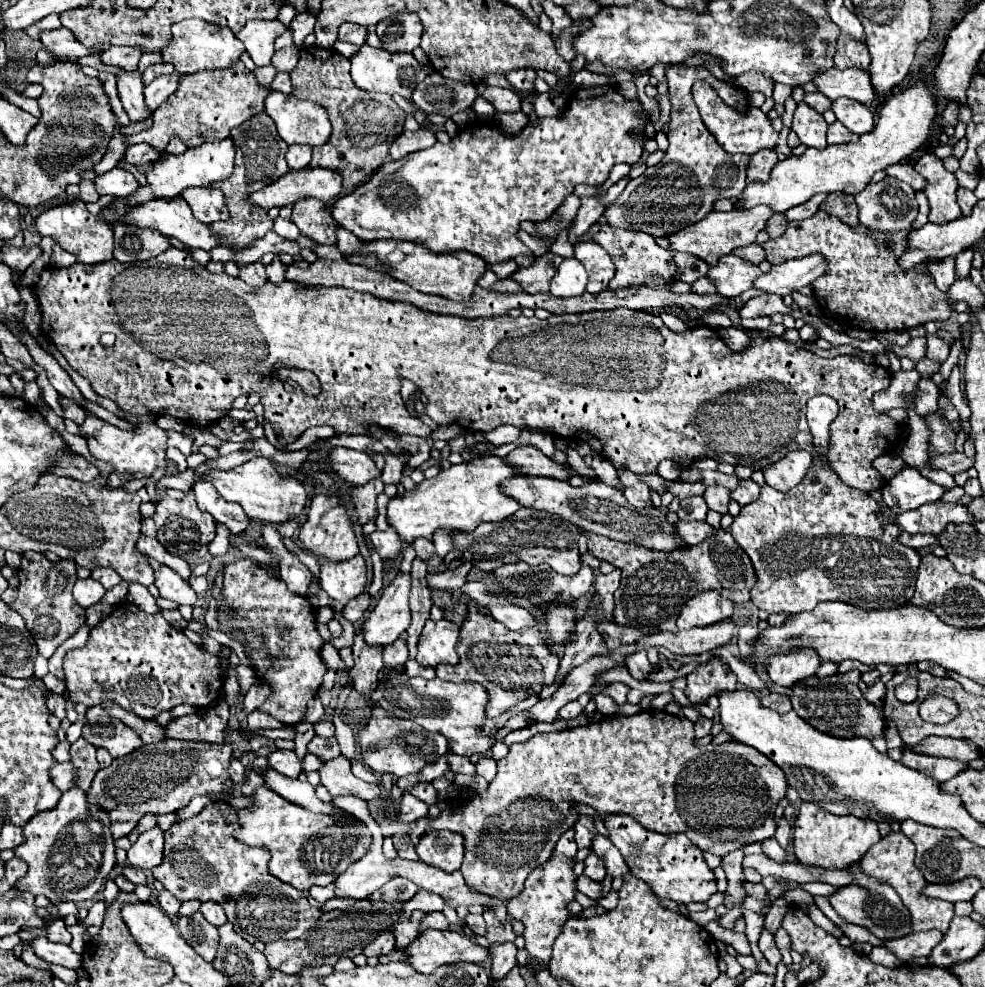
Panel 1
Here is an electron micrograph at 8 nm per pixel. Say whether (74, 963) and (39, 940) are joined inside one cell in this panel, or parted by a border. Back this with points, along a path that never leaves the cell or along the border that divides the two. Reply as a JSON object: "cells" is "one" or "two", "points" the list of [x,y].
{"cells":"one","points":[[56,949]]}

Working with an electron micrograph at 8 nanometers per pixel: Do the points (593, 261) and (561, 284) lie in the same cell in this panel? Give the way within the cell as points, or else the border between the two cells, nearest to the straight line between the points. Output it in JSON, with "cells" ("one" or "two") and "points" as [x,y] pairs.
{"cells":"two","points":[[574,257],[578,259],[578,261],[580,261],[580,263],[582,263],[582,265],[586,268],[589,277],[589,279],[587,280],[586,292]]}

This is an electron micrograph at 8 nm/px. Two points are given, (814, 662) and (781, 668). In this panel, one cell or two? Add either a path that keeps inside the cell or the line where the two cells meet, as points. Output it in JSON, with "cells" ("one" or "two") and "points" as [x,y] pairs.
{"cells":"one","points":[[797,668]]}

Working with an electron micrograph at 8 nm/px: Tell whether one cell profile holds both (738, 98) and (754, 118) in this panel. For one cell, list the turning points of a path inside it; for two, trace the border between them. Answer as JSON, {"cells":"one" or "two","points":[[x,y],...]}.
{"cells":"two","points":[[704,80],[712,86],[716,93],[719,93],[720,99],[725,101],[730,107],[744,112],[749,105]]}

